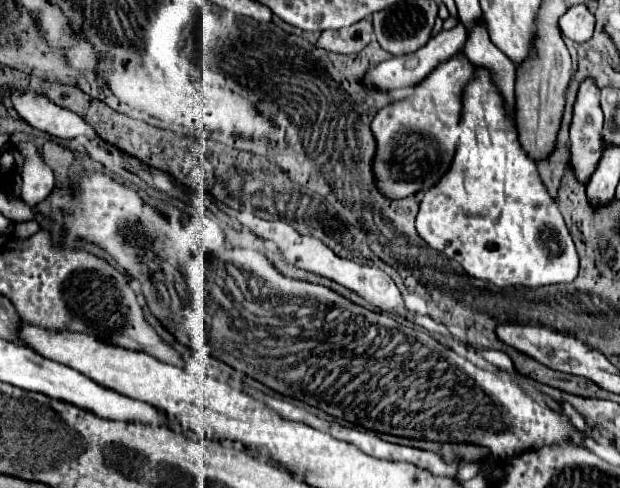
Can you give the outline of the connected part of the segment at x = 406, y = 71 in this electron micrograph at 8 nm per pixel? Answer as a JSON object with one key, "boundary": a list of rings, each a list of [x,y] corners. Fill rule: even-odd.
{"boundary":[[[459,22],[455,28],[451,30],[441,30],[437,36],[433,36],[423,48],[419,48],[417,52],[411,52],[407,56],[395,56],[391,60],[381,62],[379,66],[373,66],[367,74],[365,74],[365,82],[371,86],[377,86],[381,90],[399,90],[405,86],[415,86],[419,82],[423,82],[423,78],[427,74],[431,74],[431,70],[435,70],[439,64],[451,60],[453,56],[463,52],[463,42],[467,42],[467,28]]]}

